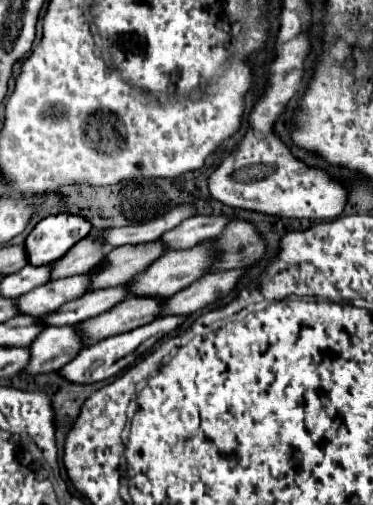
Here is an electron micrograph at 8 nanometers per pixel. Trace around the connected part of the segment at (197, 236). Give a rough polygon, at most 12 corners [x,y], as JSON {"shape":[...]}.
{"shape":[[188,217],[160,235],[168,251],[218,235],[228,217]]}

